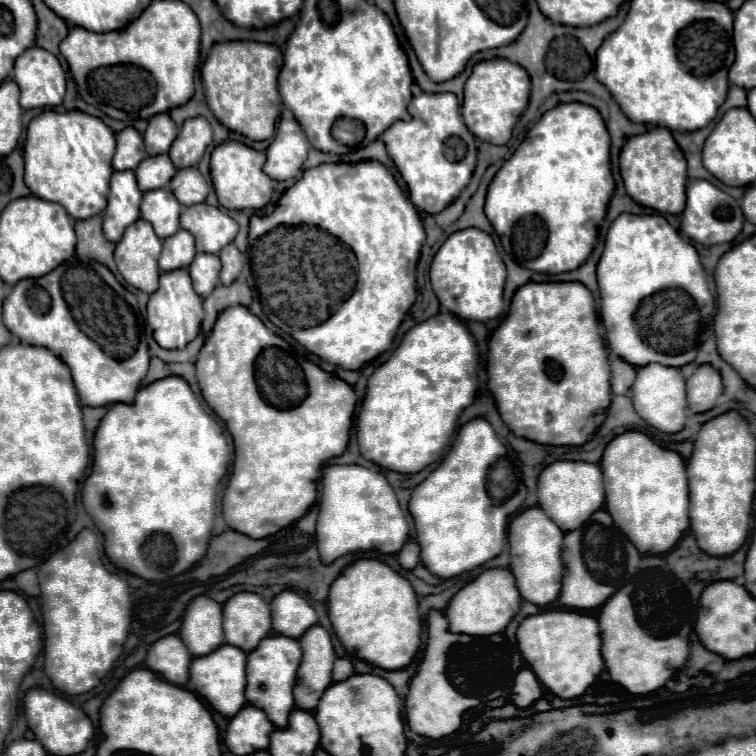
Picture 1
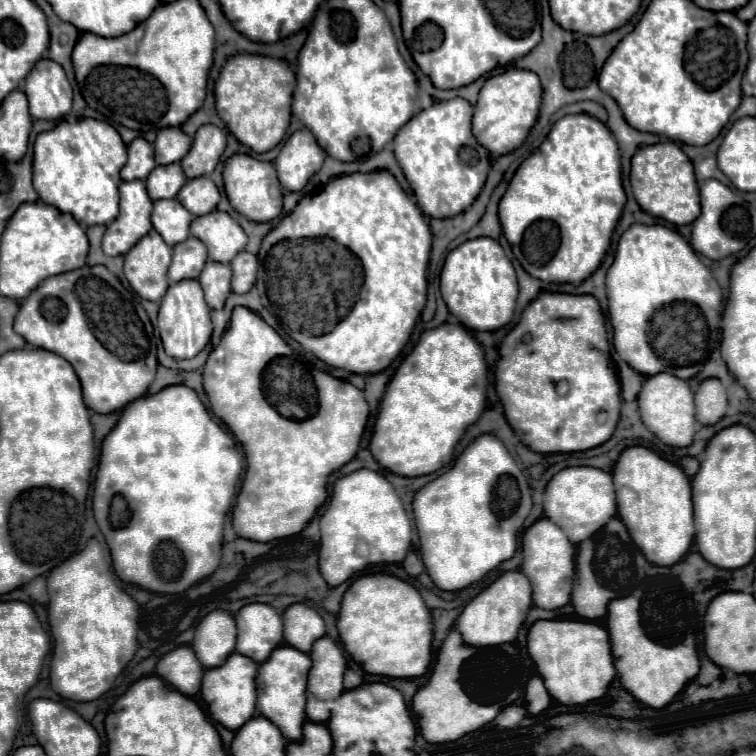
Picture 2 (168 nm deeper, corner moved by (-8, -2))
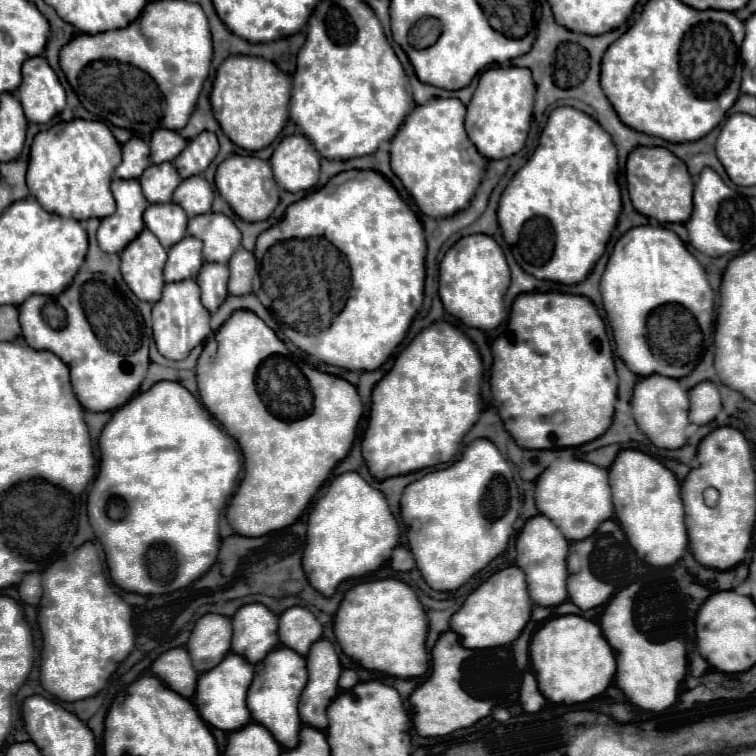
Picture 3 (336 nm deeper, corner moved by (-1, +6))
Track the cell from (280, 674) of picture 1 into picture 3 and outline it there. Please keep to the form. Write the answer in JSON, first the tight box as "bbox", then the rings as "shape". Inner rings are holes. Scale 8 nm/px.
{"bbox":[247,647,307,747],"shape":[[[277,647],[273,649],[261,663],[255,665],[255,679],[251,683],[247,703],[255,723],[269,727],[271,735],[281,743],[281,747],[297,747],[297,731],[301,729],[299,719],[299,695],[307,683],[307,669],[305,659],[297,655],[293,649]]]}

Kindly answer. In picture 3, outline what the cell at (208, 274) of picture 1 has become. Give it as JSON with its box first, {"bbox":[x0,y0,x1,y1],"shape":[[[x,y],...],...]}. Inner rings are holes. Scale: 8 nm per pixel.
{"bbox":[197,263,229,313],"shape":[[[205,263],[205,267],[197,275],[197,283],[201,287],[201,303],[209,313],[215,313],[229,295],[227,281],[229,269],[223,263]]]}

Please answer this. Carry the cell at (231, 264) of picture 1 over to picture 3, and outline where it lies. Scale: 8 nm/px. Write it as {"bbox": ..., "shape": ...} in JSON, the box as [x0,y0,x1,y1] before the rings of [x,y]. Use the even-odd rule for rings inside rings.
{"bbox":[229,249,255,295],"shape":[[[237,249],[233,259],[229,261],[229,293],[231,295],[249,295],[251,293],[251,279],[255,273],[255,255],[247,249]]]}

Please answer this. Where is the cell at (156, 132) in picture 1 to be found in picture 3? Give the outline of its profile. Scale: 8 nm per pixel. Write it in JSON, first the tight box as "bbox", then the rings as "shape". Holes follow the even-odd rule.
{"bbox":[151,129,187,163],"shape":[[[157,129],[151,137],[151,159],[153,163],[173,161],[185,147],[187,147],[187,141],[177,131]]]}

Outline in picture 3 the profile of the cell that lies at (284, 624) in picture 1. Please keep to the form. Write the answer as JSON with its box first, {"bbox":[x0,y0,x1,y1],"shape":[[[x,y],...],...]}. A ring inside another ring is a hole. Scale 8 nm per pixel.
{"bbox":[279,607,323,655],"shape":[[[291,607],[279,617],[279,639],[285,647],[307,655],[309,647],[321,639],[323,631],[319,621],[305,607]]]}

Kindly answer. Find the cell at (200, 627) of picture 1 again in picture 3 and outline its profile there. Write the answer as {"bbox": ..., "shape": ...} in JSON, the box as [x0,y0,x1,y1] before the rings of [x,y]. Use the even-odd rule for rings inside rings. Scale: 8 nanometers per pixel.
{"bbox":[187,613,231,673],"shape":[[[213,613],[201,617],[189,637],[187,651],[197,673],[217,667],[231,651],[231,619]]]}

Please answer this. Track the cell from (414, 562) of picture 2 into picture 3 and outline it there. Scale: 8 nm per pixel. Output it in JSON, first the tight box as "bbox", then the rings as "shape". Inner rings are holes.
{"bbox":[391,547,415,571],"shape":[[[395,547],[393,557],[391,557],[391,567],[395,571],[411,571],[415,567],[415,559],[409,553],[407,547]]]}

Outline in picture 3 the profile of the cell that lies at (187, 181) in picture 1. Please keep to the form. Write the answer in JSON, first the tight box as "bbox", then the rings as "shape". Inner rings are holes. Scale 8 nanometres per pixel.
{"bbox":[173,175,213,217],"shape":[[[201,175],[189,177],[181,181],[173,193],[173,203],[177,203],[189,217],[209,213],[213,203],[213,189]]]}

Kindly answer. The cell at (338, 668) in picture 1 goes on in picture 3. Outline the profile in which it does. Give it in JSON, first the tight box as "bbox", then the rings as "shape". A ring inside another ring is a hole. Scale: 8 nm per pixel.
{"bbox":[339,669,359,691],"shape":[[[345,669],[343,673],[341,673],[341,679],[339,679],[339,687],[343,689],[343,691],[347,691],[349,687],[355,687],[359,683],[359,677],[357,677],[357,673],[353,671],[353,669]]]}

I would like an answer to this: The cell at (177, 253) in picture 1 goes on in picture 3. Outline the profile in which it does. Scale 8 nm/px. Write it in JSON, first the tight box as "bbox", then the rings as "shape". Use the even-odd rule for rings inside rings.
{"bbox":[165,235,203,281],"shape":[[[187,235],[181,243],[169,249],[169,257],[165,263],[165,281],[181,281],[181,279],[195,279],[203,265],[201,257],[201,241]]]}

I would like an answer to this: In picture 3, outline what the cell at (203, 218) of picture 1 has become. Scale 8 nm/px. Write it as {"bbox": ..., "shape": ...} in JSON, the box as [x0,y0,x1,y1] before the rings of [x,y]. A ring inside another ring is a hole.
{"bbox":[187,213,241,263],"shape":[[[221,213],[191,217],[187,233],[203,241],[203,255],[209,263],[229,263],[233,251],[241,247],[239,229]]]}

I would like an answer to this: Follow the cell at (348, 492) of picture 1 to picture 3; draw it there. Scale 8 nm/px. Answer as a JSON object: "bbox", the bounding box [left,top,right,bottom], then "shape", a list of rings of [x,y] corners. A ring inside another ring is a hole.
{"bbox":[303,471,399,597],"shape":[[[349,471],[331,481],[327,493],[315,503],[309,515],[303,571],[313,589],[331,597],[339,583],[377,571],[391,559],[391,551],[397,543],[399,527],[385,495],[373,489],[359,473]]]}

